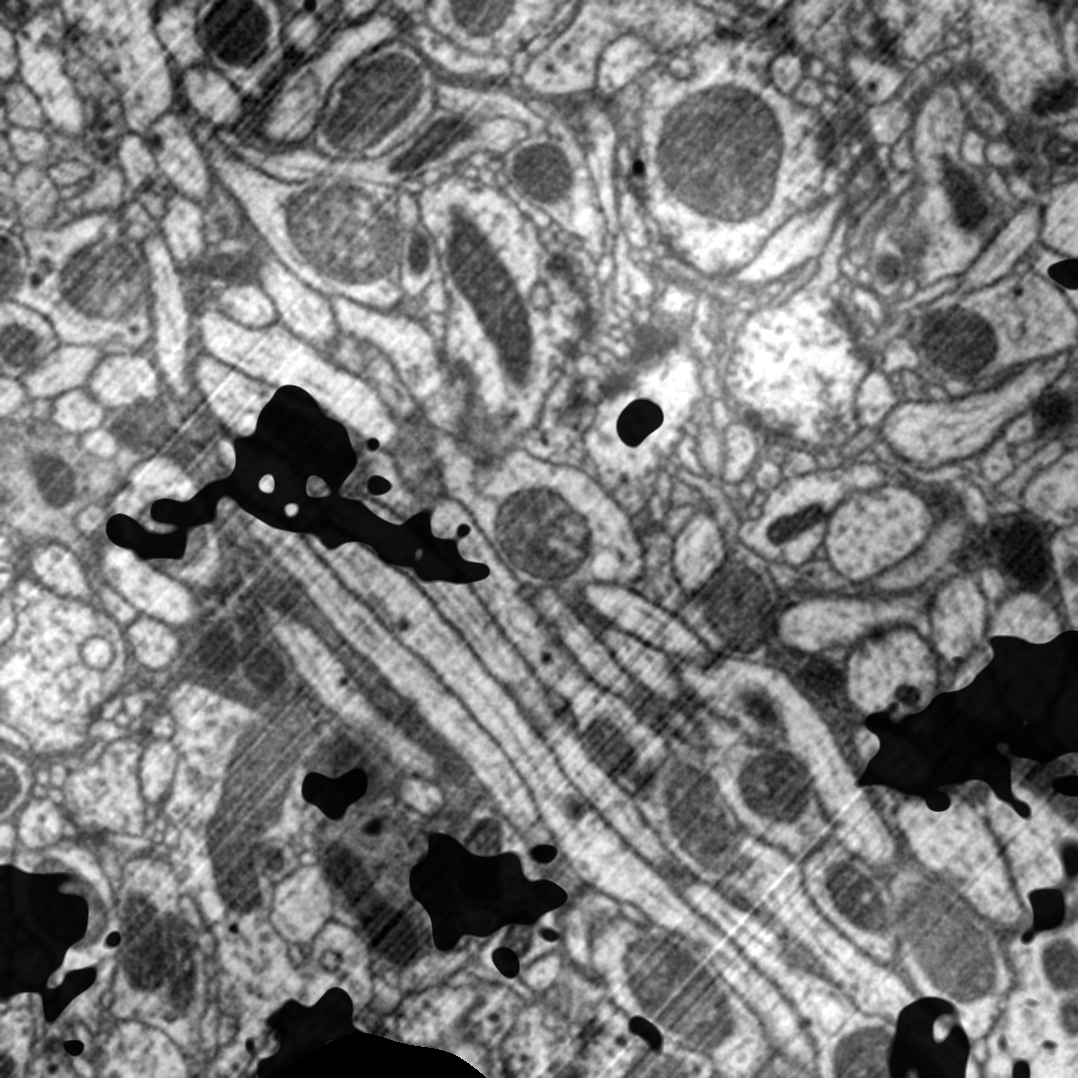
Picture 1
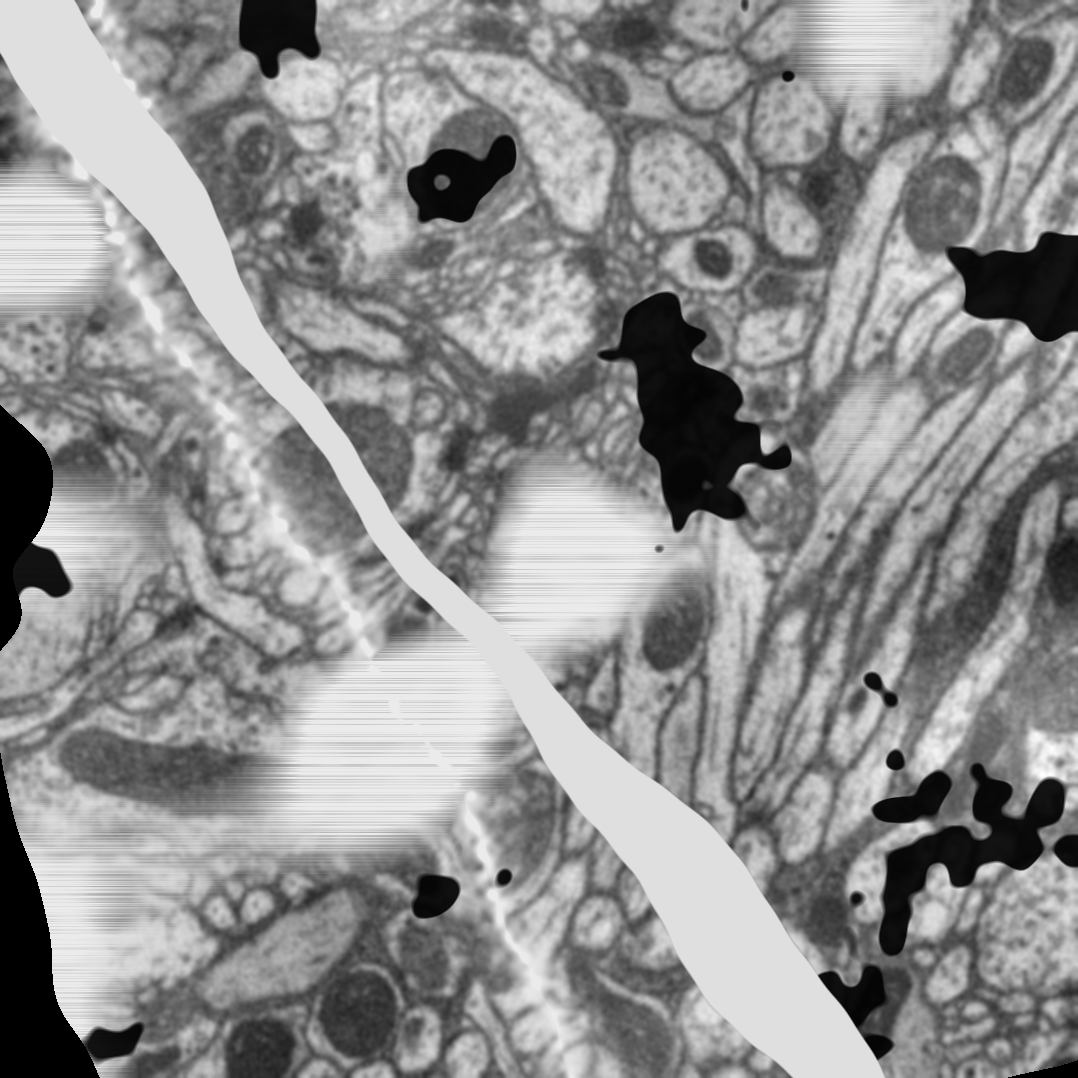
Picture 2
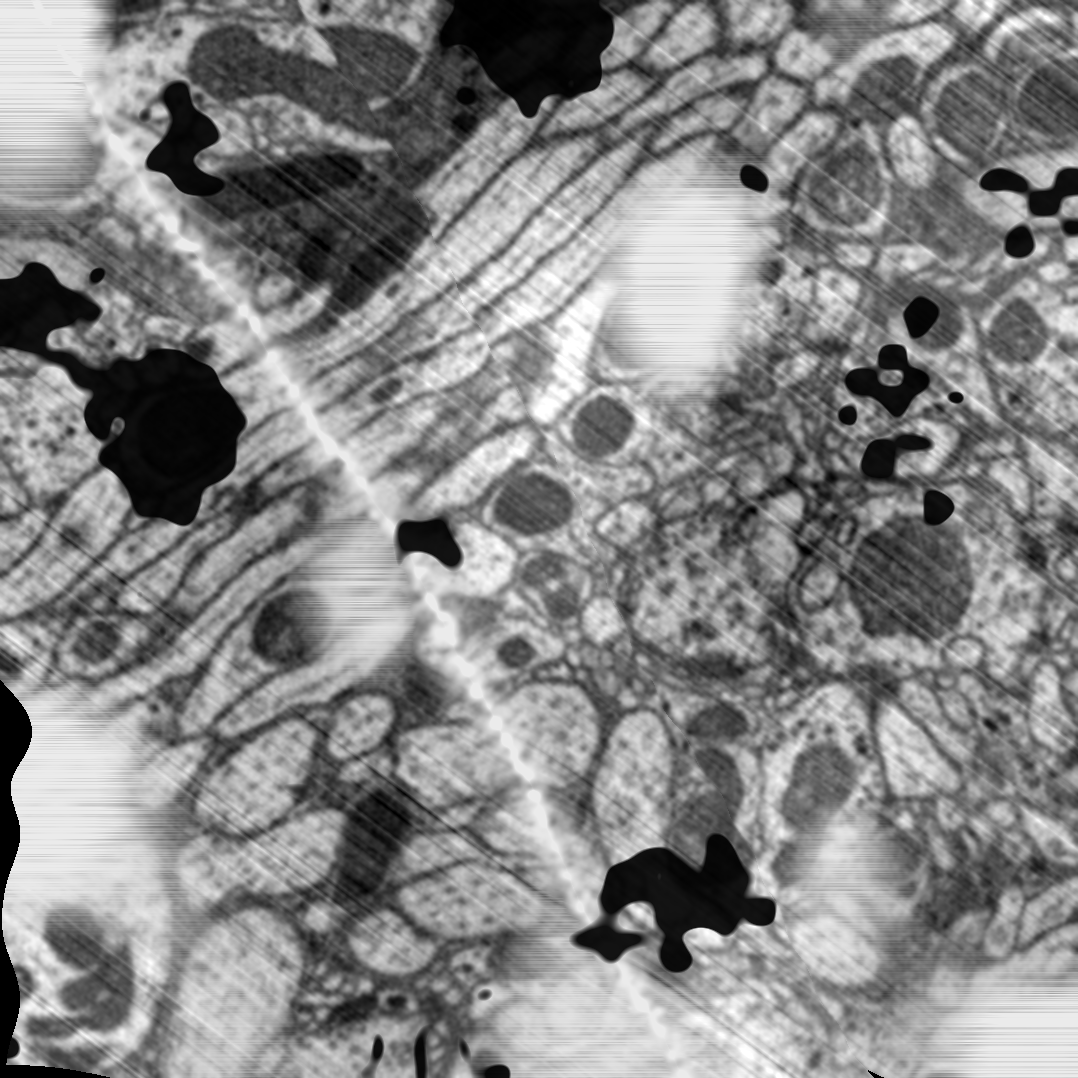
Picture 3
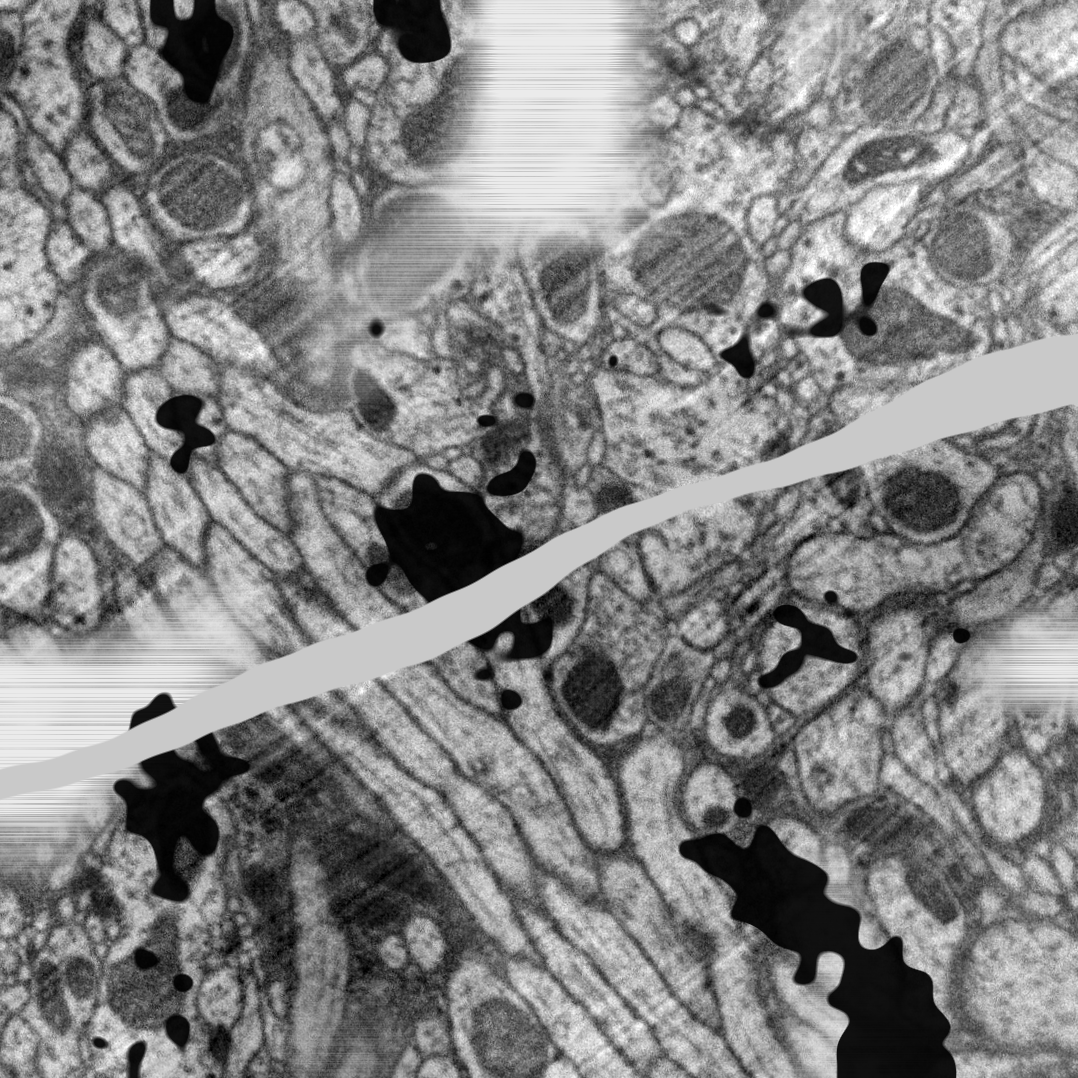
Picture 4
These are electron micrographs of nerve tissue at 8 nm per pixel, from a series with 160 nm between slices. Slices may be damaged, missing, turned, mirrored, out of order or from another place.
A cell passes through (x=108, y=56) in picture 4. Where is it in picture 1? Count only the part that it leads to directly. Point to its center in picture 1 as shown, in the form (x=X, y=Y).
(x=176, y=27)

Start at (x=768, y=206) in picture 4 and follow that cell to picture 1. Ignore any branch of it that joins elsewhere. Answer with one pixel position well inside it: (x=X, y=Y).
(x=787, y=70)

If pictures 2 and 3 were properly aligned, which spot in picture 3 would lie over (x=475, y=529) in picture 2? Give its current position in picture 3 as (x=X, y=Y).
(x=813, y=461)

